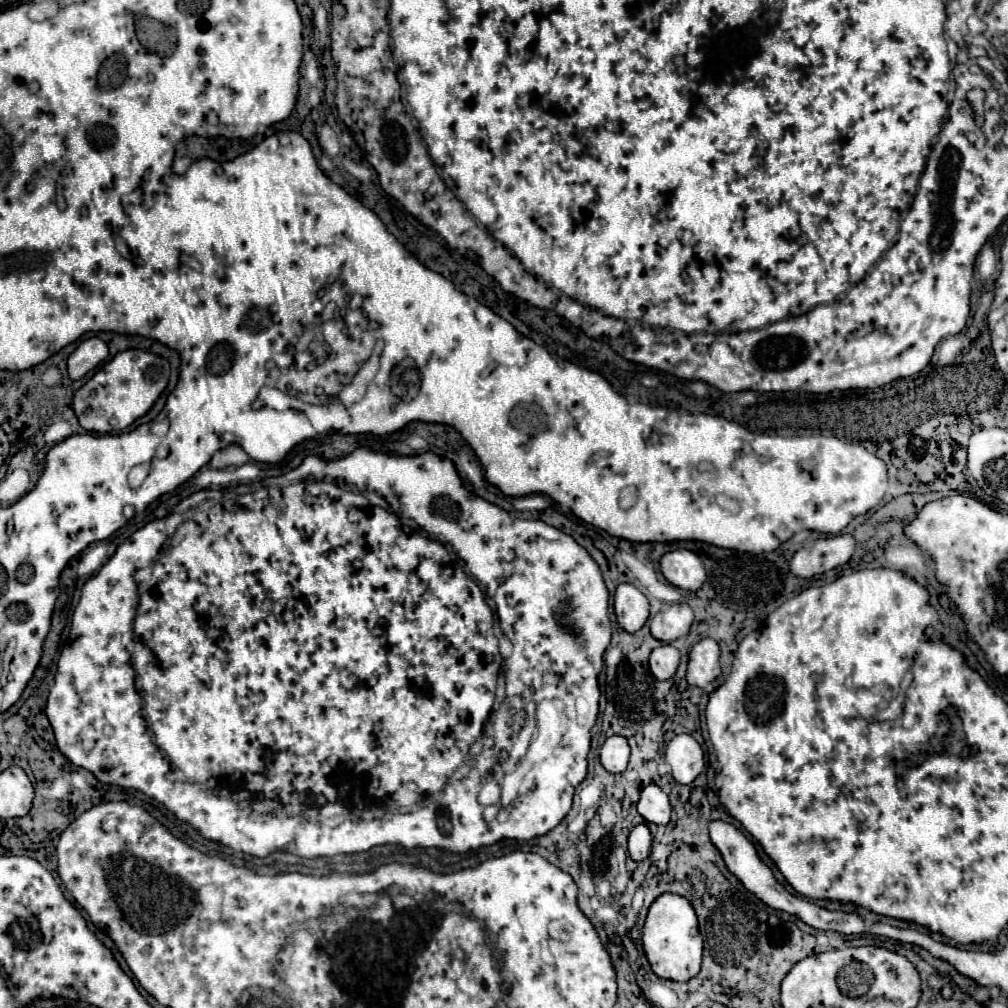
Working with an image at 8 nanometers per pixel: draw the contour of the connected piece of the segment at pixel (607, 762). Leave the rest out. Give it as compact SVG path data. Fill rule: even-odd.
M611 736L603 742L601 746L601 752L599 752L599 758L601 758L601 764L605 766L607 772L623 772L627 768L627 762L629 762L629 744L627 744L627 738L623 736Z

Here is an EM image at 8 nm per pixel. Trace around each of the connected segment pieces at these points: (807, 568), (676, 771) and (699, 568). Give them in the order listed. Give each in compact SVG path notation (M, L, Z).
M837 534L815 540L809 548L801 548L789 562L789 568L799 578L811 578L843 566L855 552L855 538L849 534Z
M689 734L675 736L667 746L667 764L677 784L691 784L705 768L705 756L699 742Z
M691 550L667 552L663 554L659 562L661 562L661 572L667 578L667 582L671 582L673 586L681 590L697 592L707 578L701 558Z

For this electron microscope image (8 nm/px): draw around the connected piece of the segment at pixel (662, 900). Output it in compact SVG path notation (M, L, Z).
M661 894L651 904L643 926L643 948L653 972L659 978L685 982L699 974L703 956L703 938L699 934L697 914L687 898L679 894Z

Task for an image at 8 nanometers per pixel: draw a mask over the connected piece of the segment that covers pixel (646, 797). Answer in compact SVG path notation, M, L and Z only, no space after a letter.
M649 784L643 788L641 800L637 802L637 810L645 818L645 822L669 824L671 818L669 796L657 784Z

